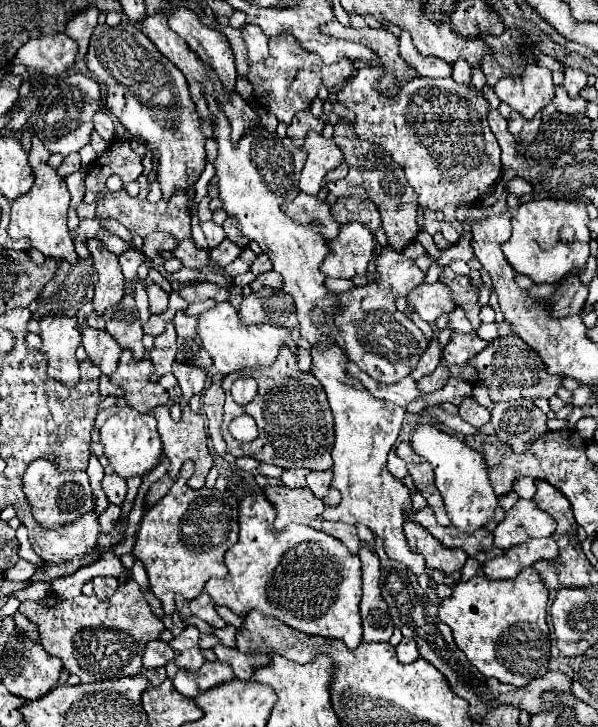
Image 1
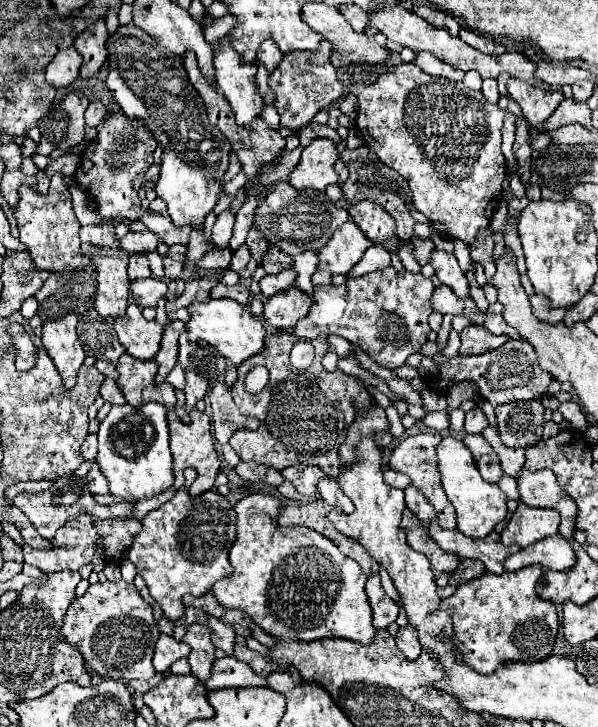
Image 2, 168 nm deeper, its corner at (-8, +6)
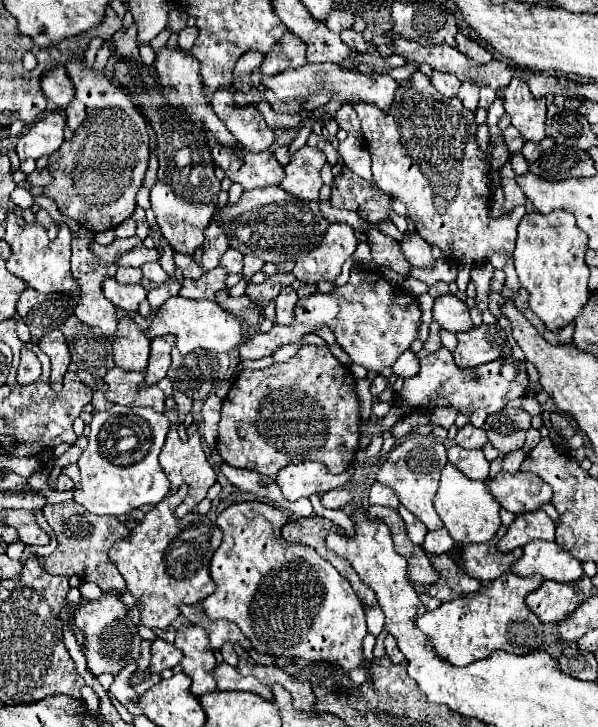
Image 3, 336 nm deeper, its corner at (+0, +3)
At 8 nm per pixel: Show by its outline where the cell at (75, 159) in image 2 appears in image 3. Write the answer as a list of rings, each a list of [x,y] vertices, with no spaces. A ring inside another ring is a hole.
[[[35,169],[35,171],[33,171],[29,177],[27,177],[27,181],[31,181],[33,185],[47,187],[47,185],[53,181],[53,177],[51,177],[49,169]]]

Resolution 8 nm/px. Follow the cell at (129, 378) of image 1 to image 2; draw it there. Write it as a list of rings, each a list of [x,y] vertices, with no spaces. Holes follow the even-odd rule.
[[[123,354],[117,364],[119,370],[119,380],[117,386],[125,400],[131,406],[141,406],[147,402],[159,402],[169,408],[175,406],[175,390],[169,382],[155,384],[155,374],[157,374],[157,364],[151,362],[141,362],[131,358],[129,354]]]

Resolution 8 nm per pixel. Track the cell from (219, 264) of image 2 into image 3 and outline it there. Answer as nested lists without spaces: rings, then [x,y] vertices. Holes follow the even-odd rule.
[[[181,253],[174,254],[174,263],[183,273],[184,278],[199,279],[206,270],[196,264],[193,257]]]

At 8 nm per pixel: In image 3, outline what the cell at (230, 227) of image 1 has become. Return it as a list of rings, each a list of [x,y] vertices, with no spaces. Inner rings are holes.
[[[253,254],[244,255],[243,260],[243,275],[247,279],[251,278],[252,275],[261,271],[262,267],[264,266],[265,262],[262,260],[258,260],[257,256]]]

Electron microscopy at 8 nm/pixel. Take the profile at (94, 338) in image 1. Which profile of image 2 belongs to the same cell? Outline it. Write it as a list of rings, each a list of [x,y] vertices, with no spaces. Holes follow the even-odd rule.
[[[97,360],[97,362],[95,362],[95,368],[97,368],[105,378],[113,378],[113,380],[119,378],[115,364],[111,364],[111,362],[107,362],[107,360]]]

